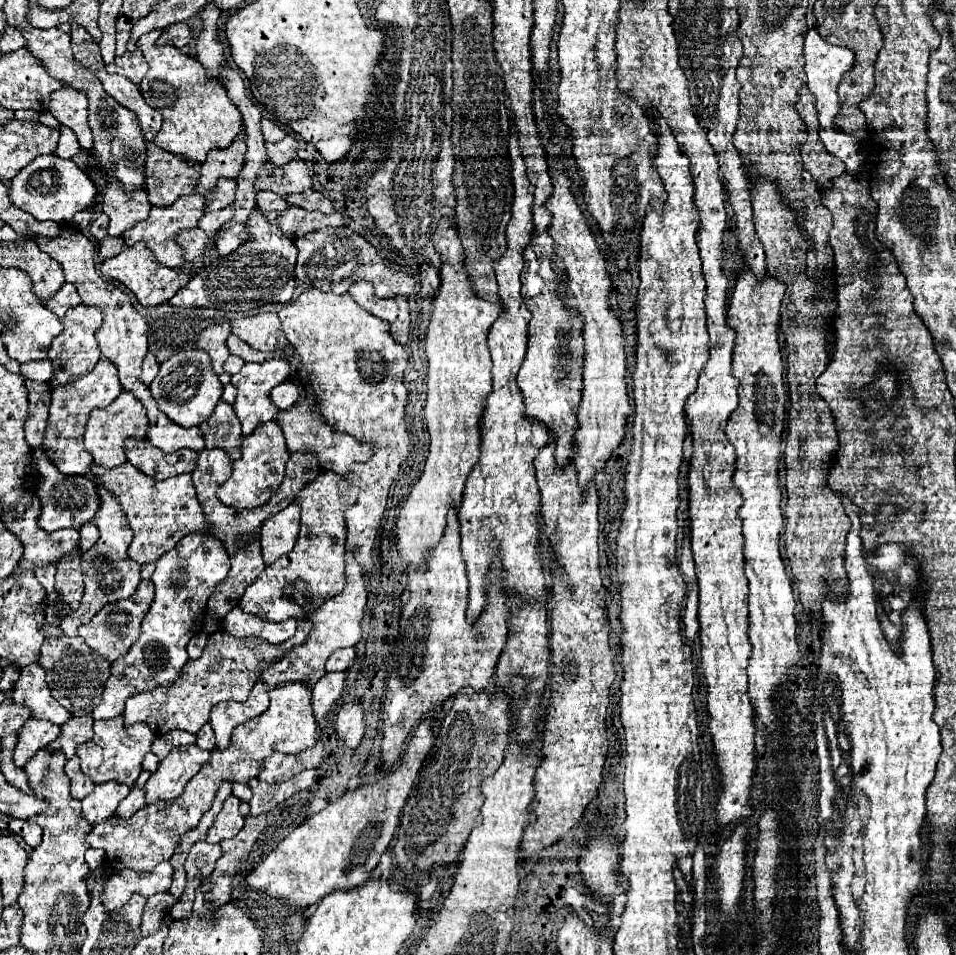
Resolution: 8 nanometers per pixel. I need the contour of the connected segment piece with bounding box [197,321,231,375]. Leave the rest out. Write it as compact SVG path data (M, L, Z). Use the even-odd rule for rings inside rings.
M225 321L225 323L217 323L217 325L207 327L197 339L197 349L209 353L215 375L223 373L223 363L229 357L229 351L227 351L227 345L225 345L229 333L231 333L231 329L229 329L229 323Z

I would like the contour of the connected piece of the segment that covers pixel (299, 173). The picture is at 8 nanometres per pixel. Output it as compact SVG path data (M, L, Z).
M293 159L283 167L275 167L271 161L267 161L255 179L257 191L273 191L281 197L291 193L303 193L311 189L311 173L305 161Z

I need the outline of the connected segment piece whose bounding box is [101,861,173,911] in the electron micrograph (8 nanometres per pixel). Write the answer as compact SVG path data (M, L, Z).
M161 861L153 871L111 871L105 875L105 887L101 891L101 903L105 911L115 911L117 907L125 905L133 893L151 897L155 893L165 893L171 887L173 867L169 861Z

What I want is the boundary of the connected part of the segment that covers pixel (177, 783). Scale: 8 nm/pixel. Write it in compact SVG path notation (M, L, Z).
M197 745L173 749L145 783L145 803L149 805L157 801L177 799L185 791L185 785L193 779L193 775L197 775L197 771L201 771L209 759L211 753L199 749Z

